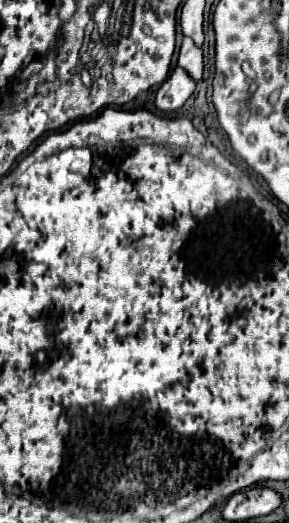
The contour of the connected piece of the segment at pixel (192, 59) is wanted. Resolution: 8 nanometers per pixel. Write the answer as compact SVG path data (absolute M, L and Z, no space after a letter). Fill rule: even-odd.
M184 37L180 55L178 55L178 67L182 67L196 83L202 79L202 49L194 45L192 39Z

